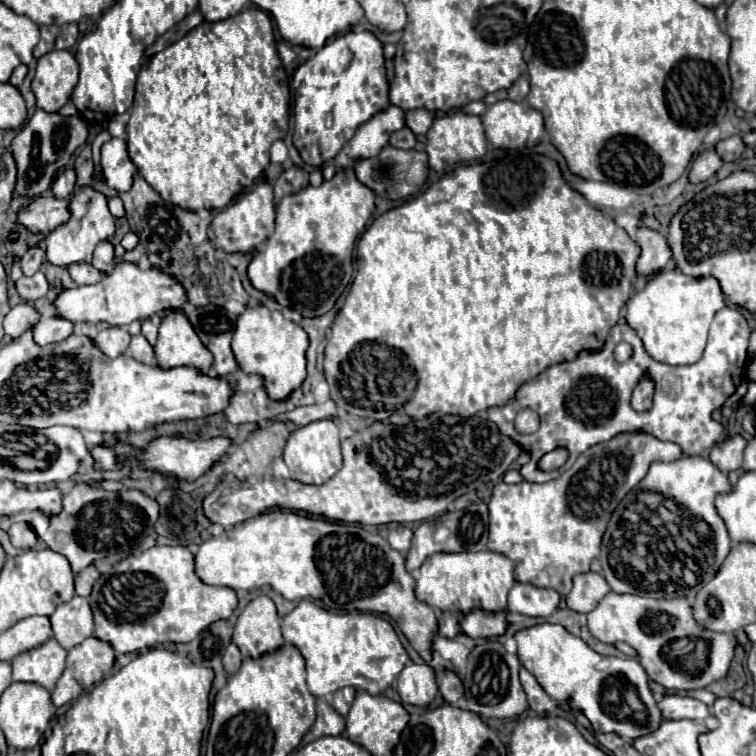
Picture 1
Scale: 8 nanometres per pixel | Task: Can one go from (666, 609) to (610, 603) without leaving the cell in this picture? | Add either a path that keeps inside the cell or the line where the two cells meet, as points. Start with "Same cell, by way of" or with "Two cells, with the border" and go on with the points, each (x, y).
Same cell, by way of (639, 601)

